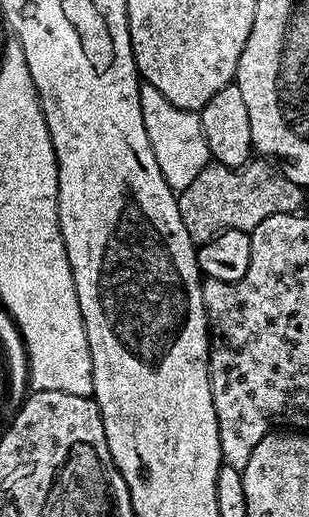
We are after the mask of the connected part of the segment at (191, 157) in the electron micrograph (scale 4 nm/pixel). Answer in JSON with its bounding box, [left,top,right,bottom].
[140,84,212,191]

